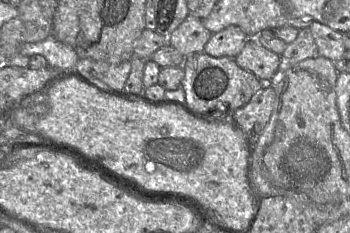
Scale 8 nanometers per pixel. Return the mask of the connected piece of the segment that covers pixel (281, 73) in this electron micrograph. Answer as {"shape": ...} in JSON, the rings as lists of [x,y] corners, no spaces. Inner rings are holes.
{"shape":[[[310,27],[300,29],[297,38],[292,43],[286,45],[286,48],[281,55],[279,69],[268,83],[276,88],[277,83],[283,80],[286,72],[290,68],[305,59],[317,55],[318,48]]]}

